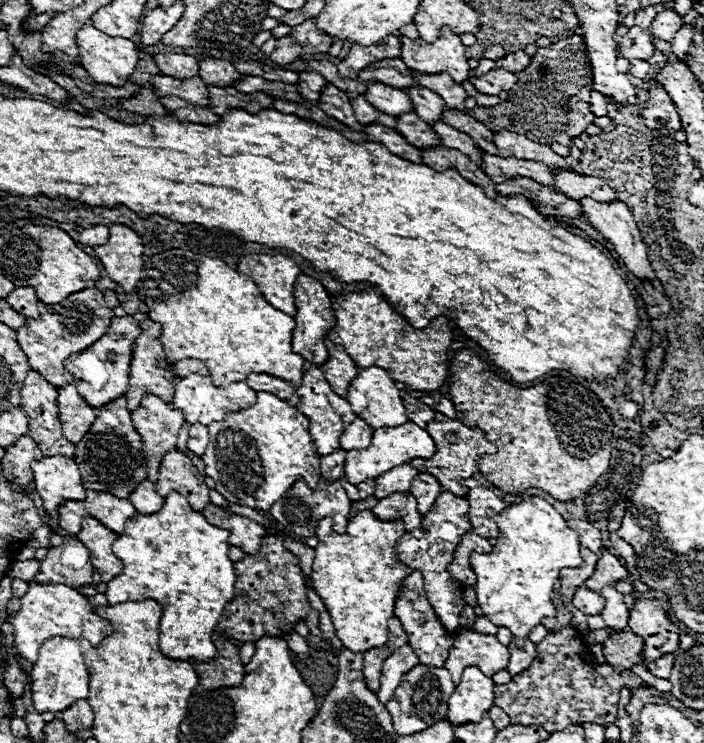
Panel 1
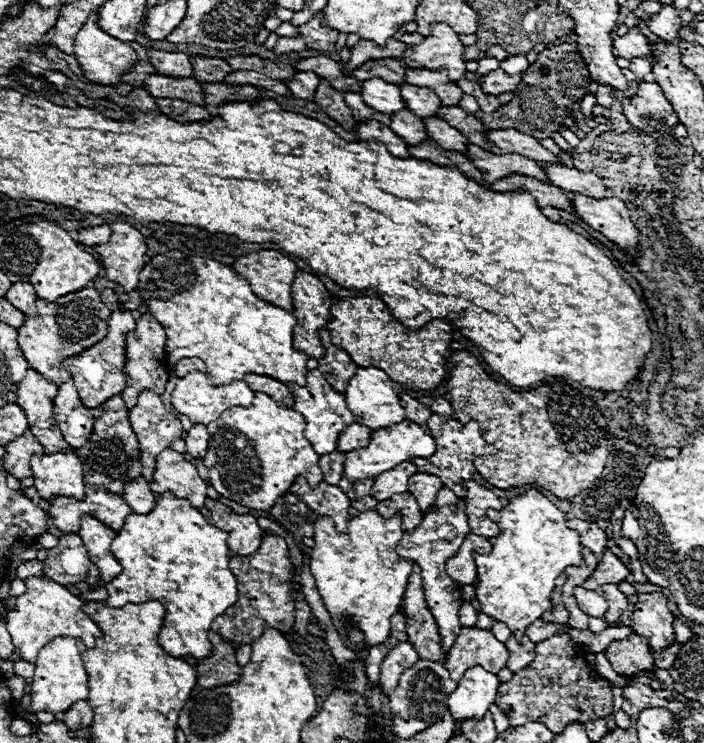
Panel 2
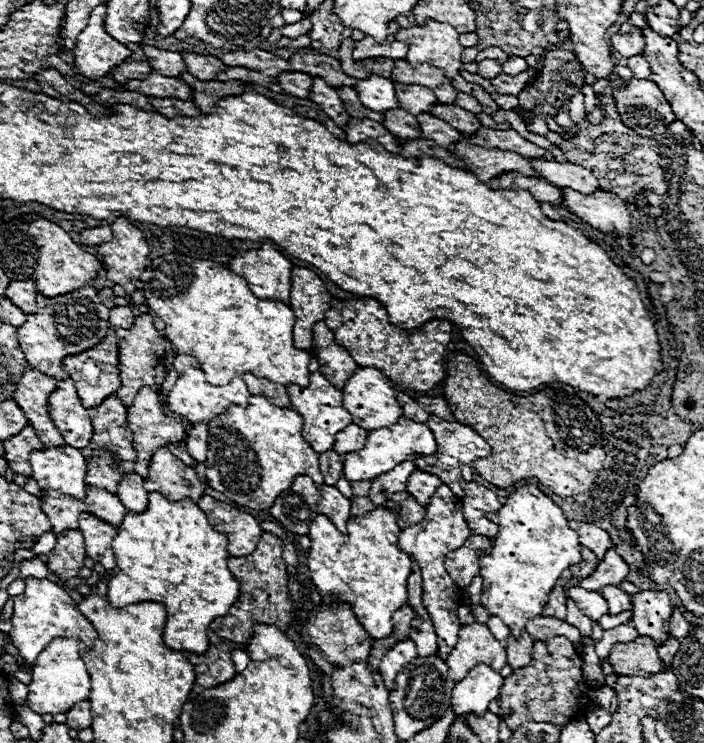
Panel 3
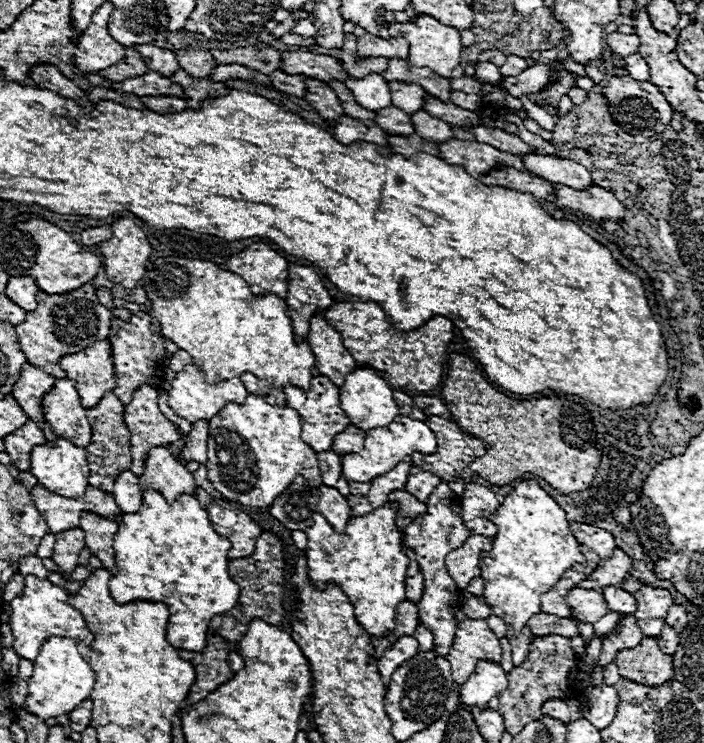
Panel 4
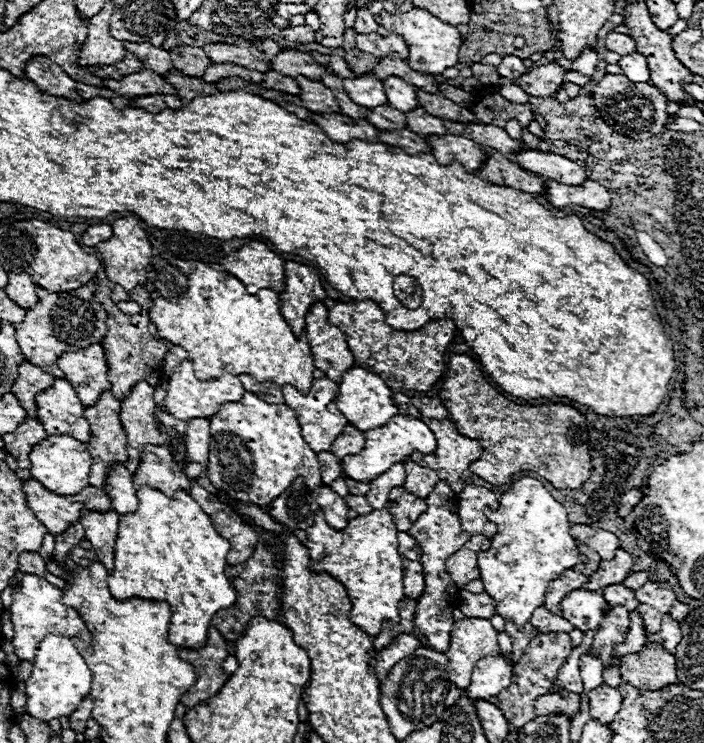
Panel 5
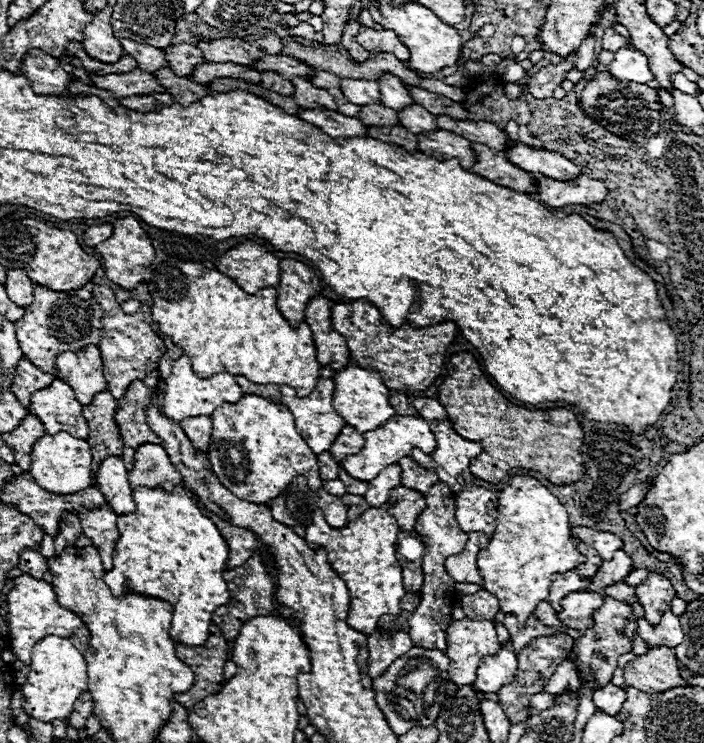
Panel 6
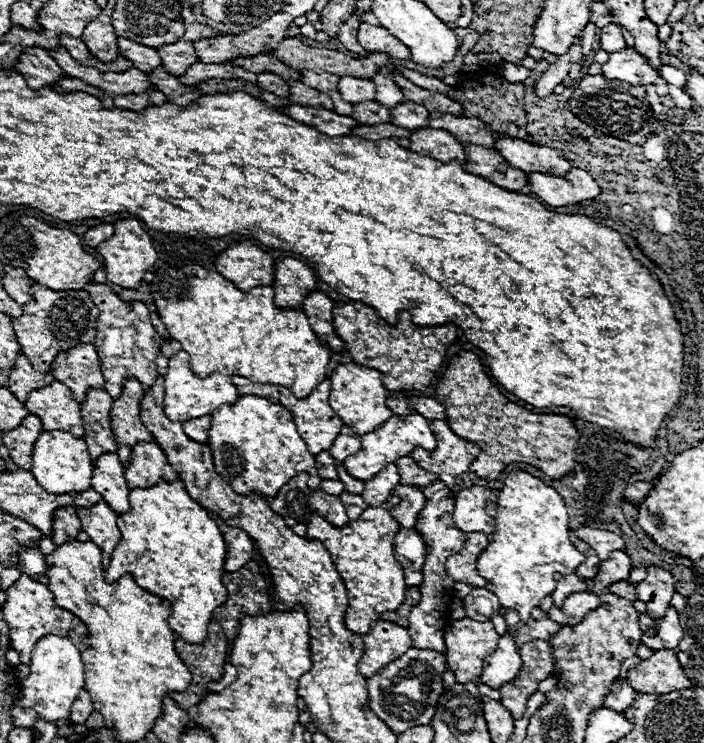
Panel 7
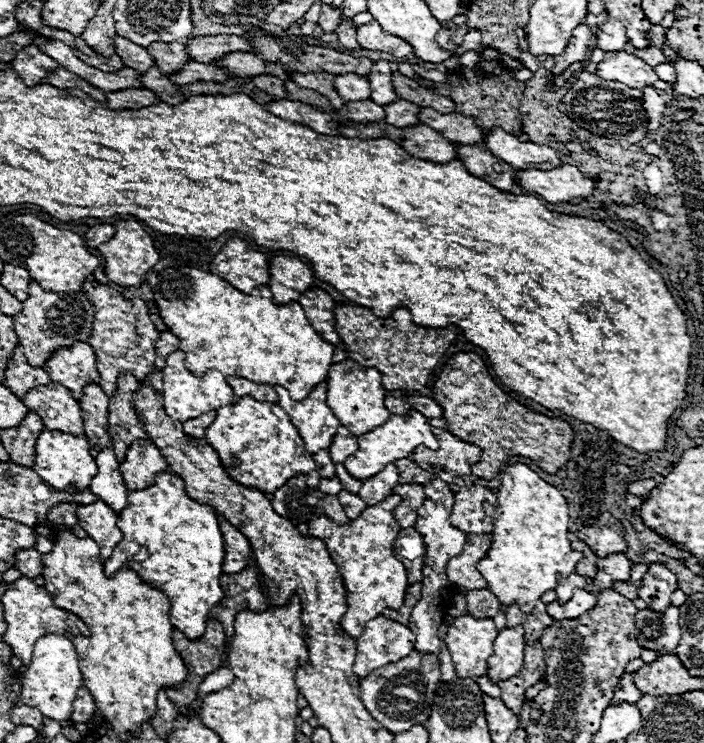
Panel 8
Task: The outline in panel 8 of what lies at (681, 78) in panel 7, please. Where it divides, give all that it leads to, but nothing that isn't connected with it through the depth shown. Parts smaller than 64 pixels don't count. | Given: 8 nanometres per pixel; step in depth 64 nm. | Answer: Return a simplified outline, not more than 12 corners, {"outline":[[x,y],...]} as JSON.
{"outline":[[670,64],[654,66],[660,80],[674,84],[676,70]]}

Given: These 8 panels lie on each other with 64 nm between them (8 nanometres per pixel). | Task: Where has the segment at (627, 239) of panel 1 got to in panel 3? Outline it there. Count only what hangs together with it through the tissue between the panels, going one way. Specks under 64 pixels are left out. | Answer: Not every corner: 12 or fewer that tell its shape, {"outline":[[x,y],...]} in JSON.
{"outline":[[562,188],[564,206],[604,234],[630,236],[626,204],[612,192]]}

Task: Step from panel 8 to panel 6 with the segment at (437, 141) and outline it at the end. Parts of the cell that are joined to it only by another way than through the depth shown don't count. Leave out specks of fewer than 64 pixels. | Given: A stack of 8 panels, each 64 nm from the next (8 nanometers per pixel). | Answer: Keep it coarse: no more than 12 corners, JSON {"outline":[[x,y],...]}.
{"outline":[[446,130],[418,134],[418,150],[436,160],[476,164],[472,142]]}

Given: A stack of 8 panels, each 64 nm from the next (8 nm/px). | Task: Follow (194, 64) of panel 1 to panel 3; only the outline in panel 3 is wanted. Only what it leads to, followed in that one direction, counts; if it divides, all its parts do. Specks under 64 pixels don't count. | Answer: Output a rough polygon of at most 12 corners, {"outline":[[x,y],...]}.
{"outline":[[142,46],[148,64],[162,76],[180,76],[180,52]]}

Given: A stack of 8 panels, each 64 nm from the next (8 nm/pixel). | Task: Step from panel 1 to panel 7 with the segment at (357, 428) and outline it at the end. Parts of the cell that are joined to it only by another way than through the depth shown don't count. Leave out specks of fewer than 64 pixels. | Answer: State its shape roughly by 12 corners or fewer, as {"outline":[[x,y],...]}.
{"outline":[[344,426],[328,452],[334,460],[356,454],[362,448],[360,436]]}

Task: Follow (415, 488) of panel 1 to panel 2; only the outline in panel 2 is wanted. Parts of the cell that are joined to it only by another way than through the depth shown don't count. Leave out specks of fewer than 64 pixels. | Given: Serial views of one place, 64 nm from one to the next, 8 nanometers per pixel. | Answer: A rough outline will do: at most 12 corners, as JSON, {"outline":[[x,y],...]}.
{"outline":[[418,472],[408,480],[408,492],[422,512],[432,506],[442,488],[438,476]]}

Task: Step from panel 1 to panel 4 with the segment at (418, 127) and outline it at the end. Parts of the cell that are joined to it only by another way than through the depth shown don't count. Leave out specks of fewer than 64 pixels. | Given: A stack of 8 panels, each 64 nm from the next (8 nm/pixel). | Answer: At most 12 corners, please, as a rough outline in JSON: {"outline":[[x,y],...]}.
{"outline":[[396,106],[378,110],[374,122],[386,132],[414,134],[410,114]]}

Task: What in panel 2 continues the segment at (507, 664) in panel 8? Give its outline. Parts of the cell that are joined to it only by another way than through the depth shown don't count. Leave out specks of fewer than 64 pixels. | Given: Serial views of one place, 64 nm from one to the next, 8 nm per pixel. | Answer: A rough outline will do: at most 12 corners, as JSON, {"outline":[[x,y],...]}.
{"outline":[[468,668],[448,696],[456,722],[482,720],[494,704],[496,674]]}

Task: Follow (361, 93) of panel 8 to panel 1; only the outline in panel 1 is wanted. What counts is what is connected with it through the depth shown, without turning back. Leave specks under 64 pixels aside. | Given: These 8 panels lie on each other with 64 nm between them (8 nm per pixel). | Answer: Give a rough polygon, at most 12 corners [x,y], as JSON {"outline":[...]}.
{"outline":[[368,84],[364,96],[376,110],[400,116],[414,110],[406,92]]}

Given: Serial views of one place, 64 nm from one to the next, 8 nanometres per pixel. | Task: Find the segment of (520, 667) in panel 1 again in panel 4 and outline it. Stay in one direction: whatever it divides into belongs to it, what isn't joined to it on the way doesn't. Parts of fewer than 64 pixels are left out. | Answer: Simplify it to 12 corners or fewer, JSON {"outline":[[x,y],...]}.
{"outline":[[524,628],[510,638],[514,666],[526,660],[532,634]]}

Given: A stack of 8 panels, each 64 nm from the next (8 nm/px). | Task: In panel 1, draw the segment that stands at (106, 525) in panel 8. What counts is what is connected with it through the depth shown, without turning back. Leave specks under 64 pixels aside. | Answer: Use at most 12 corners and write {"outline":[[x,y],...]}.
{"outline":[[84,518],[76,536],[88,548],[102,582],[122,574],[112,552],[118,534]]}

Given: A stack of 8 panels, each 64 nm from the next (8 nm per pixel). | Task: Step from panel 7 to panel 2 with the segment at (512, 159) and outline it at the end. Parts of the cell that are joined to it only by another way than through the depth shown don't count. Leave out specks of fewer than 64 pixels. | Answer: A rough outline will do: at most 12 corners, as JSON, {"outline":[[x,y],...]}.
{"outline":[[544,164],[546,176],[564,192],[604,198],[610,190],[592,172]]}

